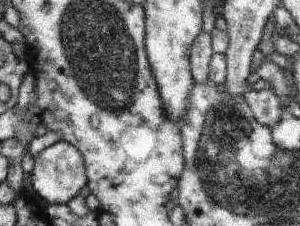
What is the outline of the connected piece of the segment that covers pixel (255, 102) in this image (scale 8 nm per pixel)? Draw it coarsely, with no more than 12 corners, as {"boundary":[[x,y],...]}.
{"boundary":[[273,90],[242,95],[253,118],[267,128],[281,120],[283,104]]}

